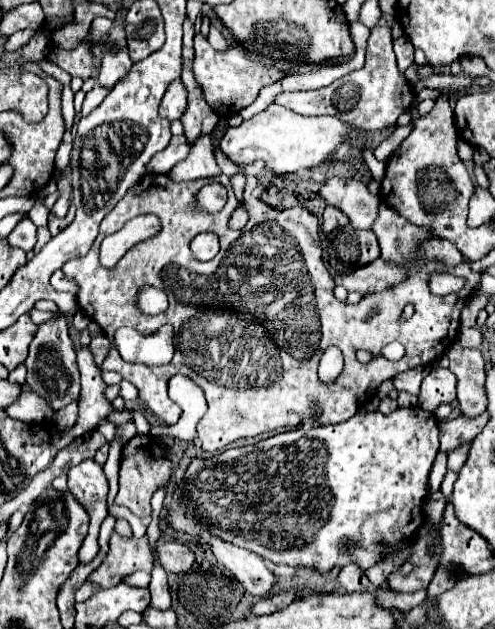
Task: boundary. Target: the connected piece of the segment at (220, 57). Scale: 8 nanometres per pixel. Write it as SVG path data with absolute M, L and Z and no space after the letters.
M195 35L195 59L193 59L193 75L199 87L203 89L205 101L209 107L221 117L229 119L231 115L239 113L245 109L249 103L255 101L257 93L279 81L283 77L283 71L289 67L299 67L297 63L287 63L285 59L273 61L273 59L263 59L247 53L243 47L229 45L227 53L215 53L215 49L209 45L209 41L201 35Z

